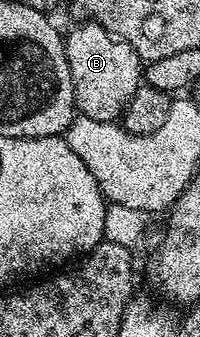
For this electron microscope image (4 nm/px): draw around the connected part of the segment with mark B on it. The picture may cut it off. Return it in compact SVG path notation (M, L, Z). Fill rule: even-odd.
M81 22L64 33L65 53L71 70L76 111L98 122L120 121L131 94L143 83L141 55L126 40L113 36L101 24Z

